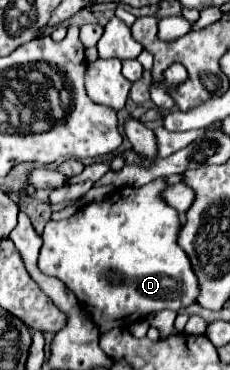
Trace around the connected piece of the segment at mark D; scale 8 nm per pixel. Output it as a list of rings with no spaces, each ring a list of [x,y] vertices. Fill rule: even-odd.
[[[157,178],[145,186],[125,186],[119,190],[119,200],[105,200],[97,204],[81,206],[71,218],[53,222],[49,220],[43,230],[43,246],[39,252],[39,268],[45,276],[59,278],[73,294],[77,302],[99,328],[99,334],[105,334],[113,328],[125,328],[137,318],[145,318],[159,310],[183,310],[197,300],[199,284],[191,270],[189,258],[181,252],[177,244],[179,216],[165,204],[159,196],[165,188],[165,180]]]

